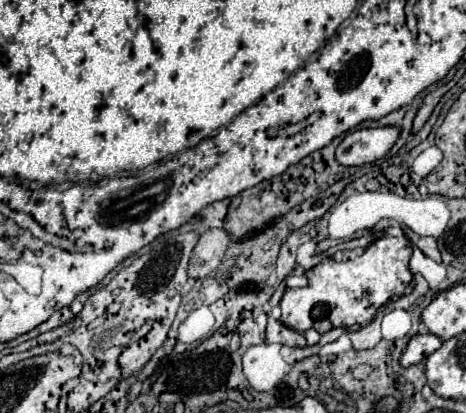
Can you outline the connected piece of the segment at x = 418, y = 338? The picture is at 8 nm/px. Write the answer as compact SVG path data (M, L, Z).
M418 333L410 339L400 363L404 367L408 365L414 365L414 363L420 363L424 361L430 353L434 353L438 347L442 345L442 339L438 335L432 335L432 333Z

